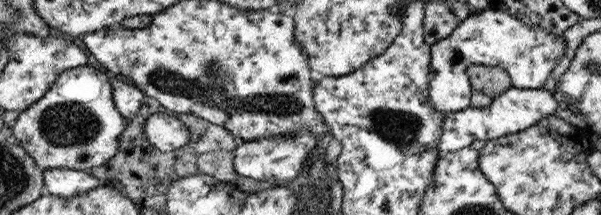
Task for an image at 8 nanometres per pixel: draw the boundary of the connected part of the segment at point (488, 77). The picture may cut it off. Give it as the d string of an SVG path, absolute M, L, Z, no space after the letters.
M472 65L468 69L468 74L471 88L491 98L500 96L512 87L512 78L502 67Z

